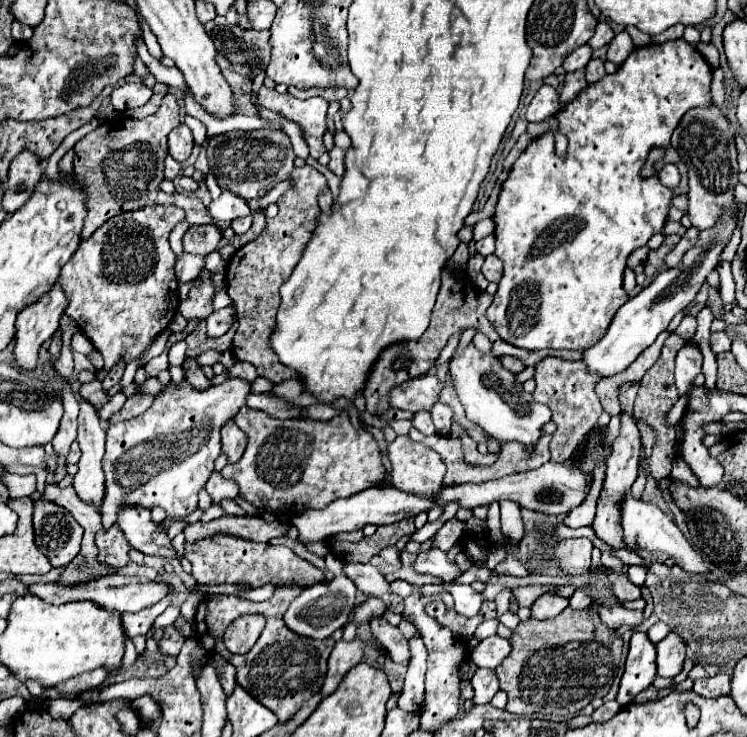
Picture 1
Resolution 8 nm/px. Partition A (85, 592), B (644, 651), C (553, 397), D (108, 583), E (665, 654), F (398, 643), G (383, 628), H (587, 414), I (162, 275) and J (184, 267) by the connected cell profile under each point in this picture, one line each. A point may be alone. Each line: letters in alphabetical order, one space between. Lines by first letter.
A D
B
C H
E
F G
I
J

